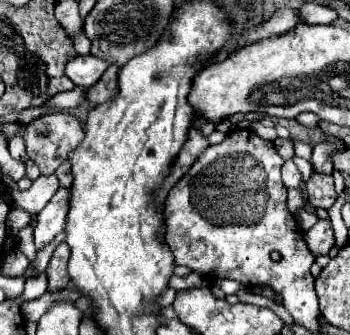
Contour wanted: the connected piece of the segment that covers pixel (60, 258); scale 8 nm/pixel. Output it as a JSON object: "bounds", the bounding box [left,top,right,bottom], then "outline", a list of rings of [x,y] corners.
{"bounds":[46,243,68,291],"outline":[[[62,243],[54,249],[52,259],[48,263],[46,275],[48,275],[48,291],[60,291],[68,285],[68,273],[66,273],[66,263],[68,263],[68,247],[64,247]]]}

